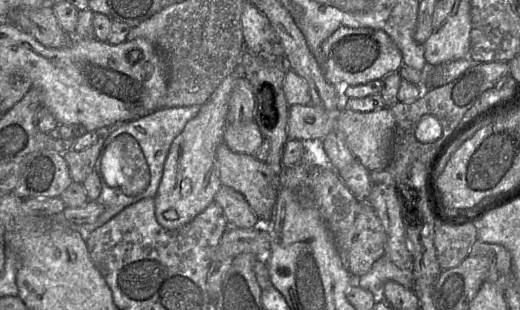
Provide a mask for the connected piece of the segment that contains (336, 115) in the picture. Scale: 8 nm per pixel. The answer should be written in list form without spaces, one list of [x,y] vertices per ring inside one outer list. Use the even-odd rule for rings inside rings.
[[[291,105],[287,122],[287,135],[290,139],[322,140],[331,132],[340,133],[355,158],[370,172],[386,169],[390,161],[395,129],[394,116],[390,107],[371,112],[359,112],[345,108],[326,110],[312,105]]]

